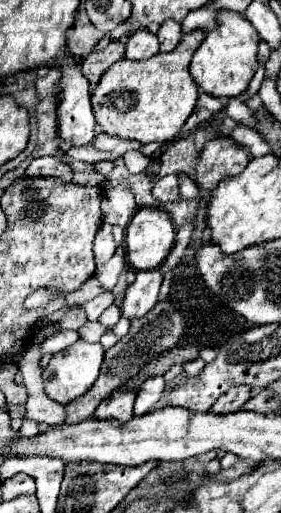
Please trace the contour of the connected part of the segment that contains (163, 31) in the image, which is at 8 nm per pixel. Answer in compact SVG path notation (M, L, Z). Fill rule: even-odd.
M168 19L160 25L160 31L158 31L158 39L160 39L160 51L172 51L178 41L182 39L182 29L180 29L180 23Z

